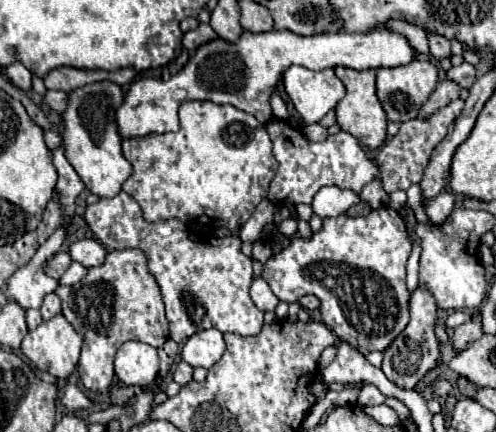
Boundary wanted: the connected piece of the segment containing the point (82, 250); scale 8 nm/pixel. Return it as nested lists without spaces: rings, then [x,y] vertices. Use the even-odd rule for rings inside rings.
[[[80,239],[70,245],[70,257],[72,261],[82,263],[84,267],[98,267],[106,259],[106,249],[96,239]]]

